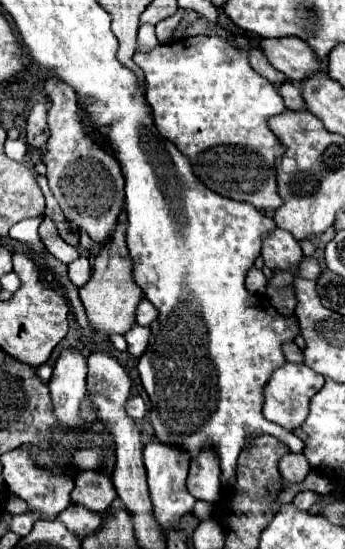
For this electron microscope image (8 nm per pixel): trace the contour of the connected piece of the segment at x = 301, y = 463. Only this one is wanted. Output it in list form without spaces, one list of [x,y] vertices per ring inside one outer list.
[[[287,452],[281,460],[279,460],[279,472],[281,476],[291,482],[291,484],[299,484],[305,480],[305,476],[309,474],[311,466],[307,464],[307,458],[303,454],[295,454],[295,452]]]

